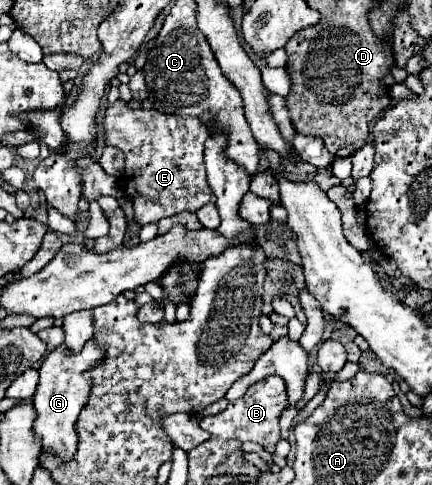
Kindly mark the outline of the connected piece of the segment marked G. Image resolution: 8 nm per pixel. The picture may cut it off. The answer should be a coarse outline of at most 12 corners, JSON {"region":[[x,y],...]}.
{"region":[[92,338],[74,356],[64,344],[40,366],[32,398],[44,450],[68,460],[74,424],[106,358]]}

